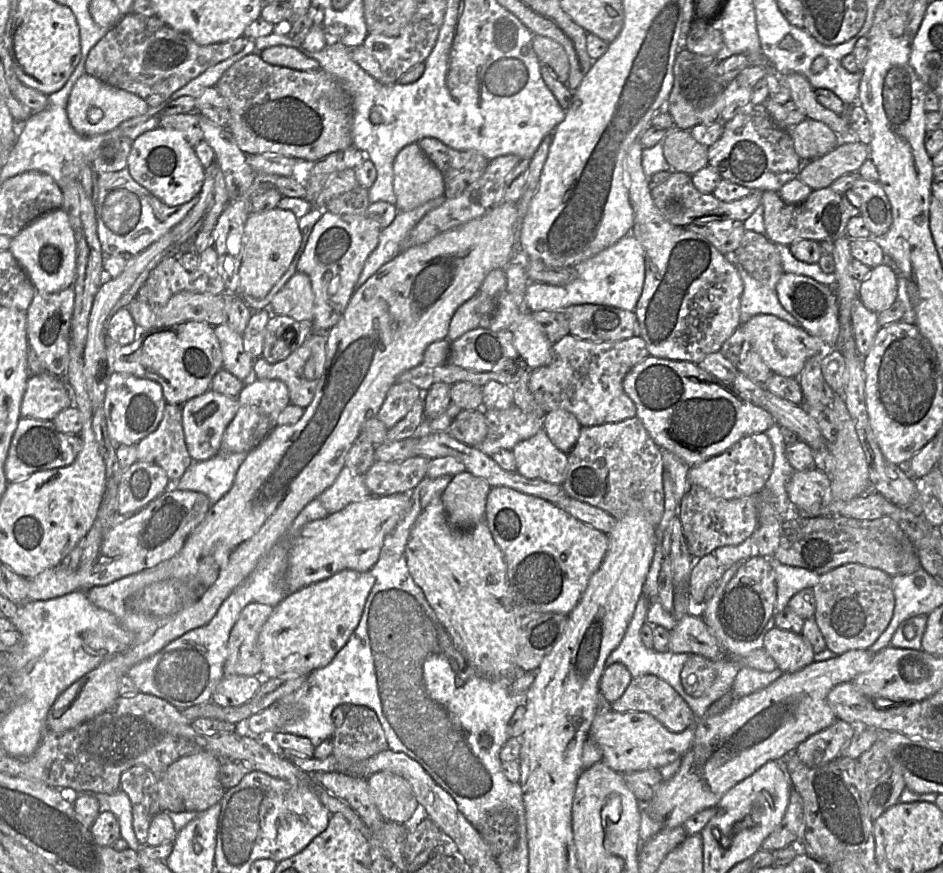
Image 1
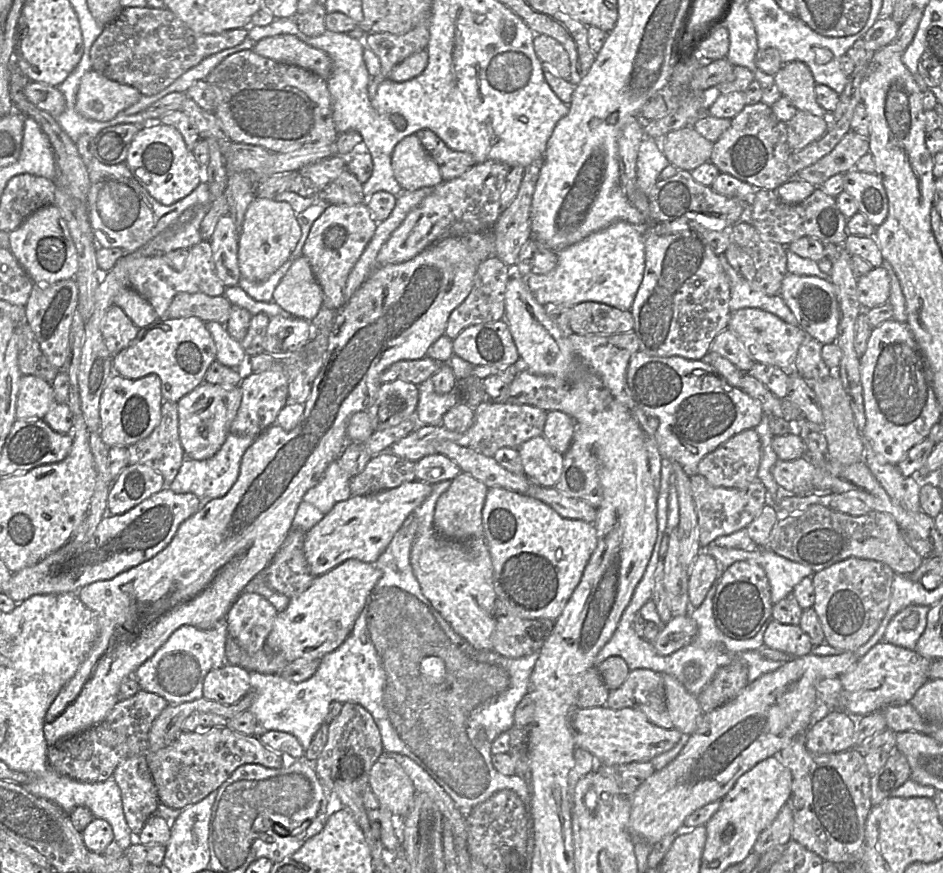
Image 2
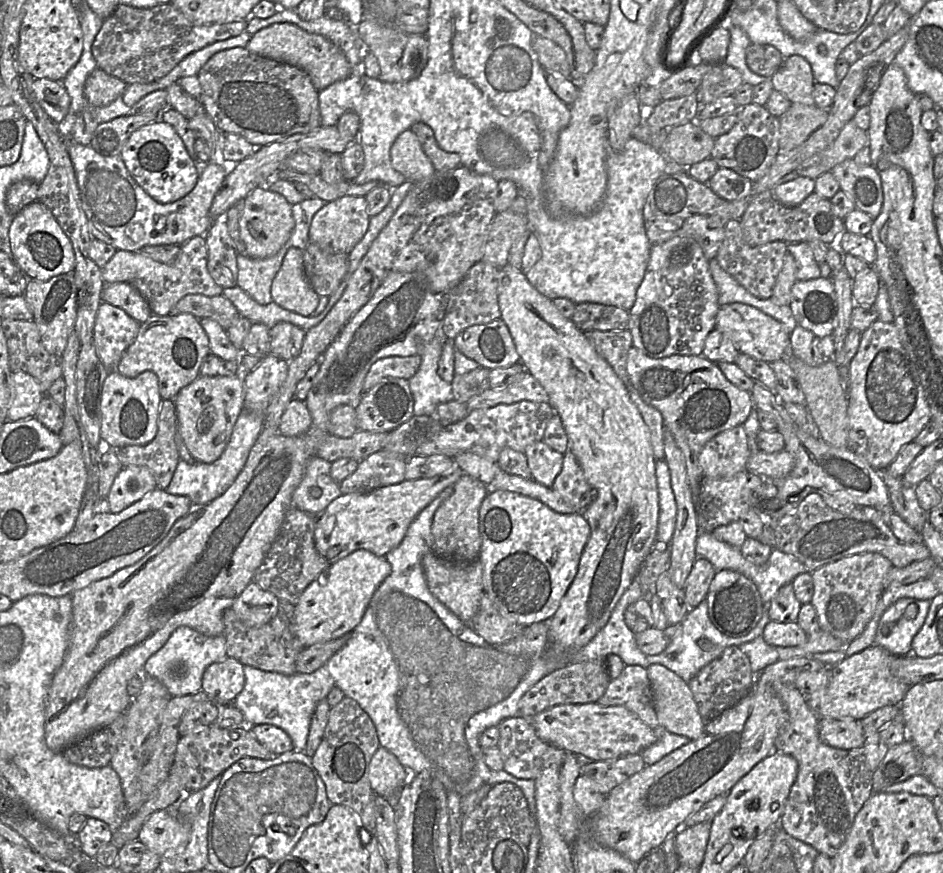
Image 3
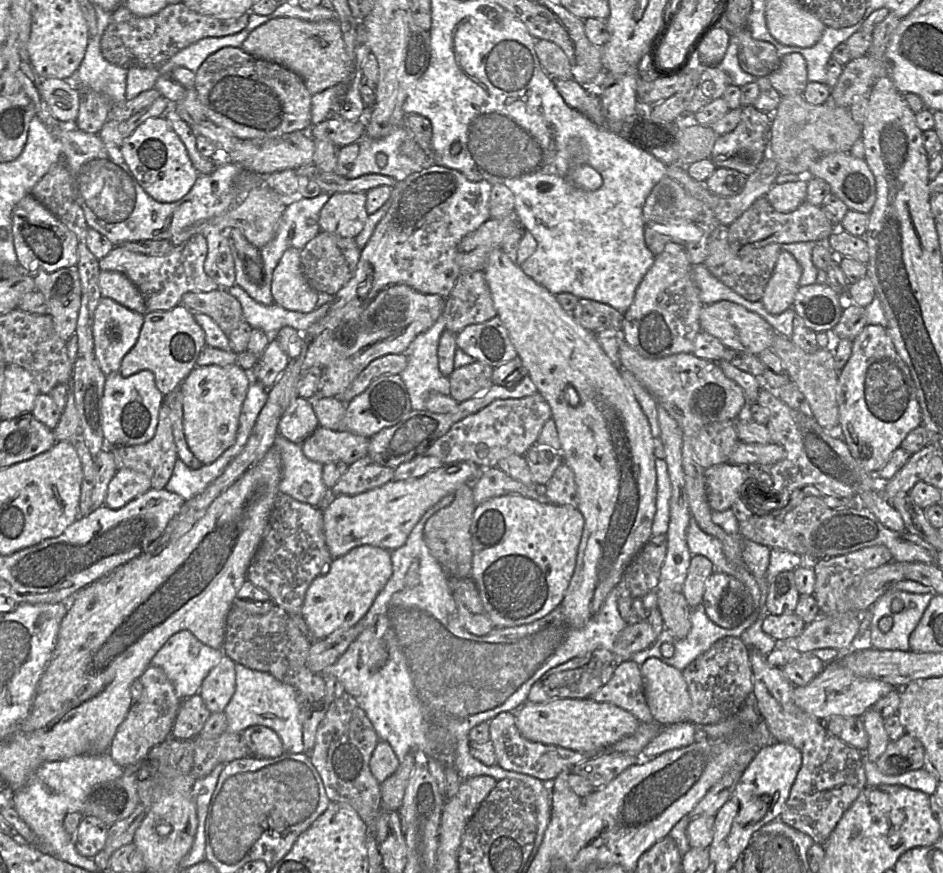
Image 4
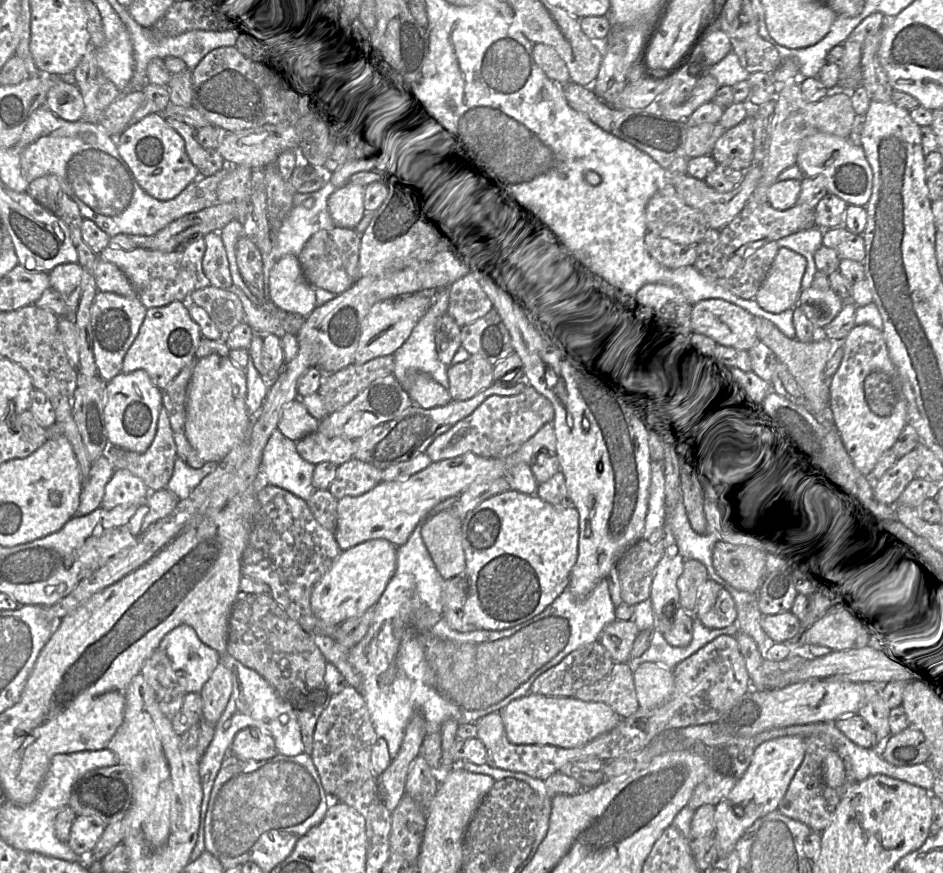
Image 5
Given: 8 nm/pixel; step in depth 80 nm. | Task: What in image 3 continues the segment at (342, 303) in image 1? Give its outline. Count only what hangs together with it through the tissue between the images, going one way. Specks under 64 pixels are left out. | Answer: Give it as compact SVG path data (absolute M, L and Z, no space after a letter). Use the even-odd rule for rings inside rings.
M342 196L326 203L314 215L309 229L309 243L315 243L329 253L349 255L366 234L369 221L365 196Z

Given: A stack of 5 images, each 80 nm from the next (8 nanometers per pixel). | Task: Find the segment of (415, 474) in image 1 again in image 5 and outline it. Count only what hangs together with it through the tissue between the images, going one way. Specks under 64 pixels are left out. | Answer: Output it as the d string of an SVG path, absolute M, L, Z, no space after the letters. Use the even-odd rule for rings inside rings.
M358 459L337 466L336 475L328 490L337 499L359 496L382 482L382 470Z

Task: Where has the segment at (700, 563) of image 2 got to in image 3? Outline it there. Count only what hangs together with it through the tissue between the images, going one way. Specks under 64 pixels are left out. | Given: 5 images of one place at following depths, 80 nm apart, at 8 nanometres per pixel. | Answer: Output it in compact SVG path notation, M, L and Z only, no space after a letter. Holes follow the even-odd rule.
M697 557L684 586L686 603L690 608L697 607L707 596L710 584L717 570L703 557Z

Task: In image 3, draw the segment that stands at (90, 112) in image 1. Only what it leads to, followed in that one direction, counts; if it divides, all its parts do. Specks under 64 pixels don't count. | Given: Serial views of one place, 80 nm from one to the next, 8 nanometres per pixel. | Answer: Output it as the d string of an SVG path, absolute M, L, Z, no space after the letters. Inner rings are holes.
M95 69L87 78L84 94L92 107L105 107L120 96L123 96L127 84L103 70Z

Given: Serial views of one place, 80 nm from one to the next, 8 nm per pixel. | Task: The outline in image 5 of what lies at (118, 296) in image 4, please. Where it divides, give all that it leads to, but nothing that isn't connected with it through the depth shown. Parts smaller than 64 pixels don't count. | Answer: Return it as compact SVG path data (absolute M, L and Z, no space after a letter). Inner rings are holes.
M97 258L94 278L98 291L111 292L126 298L136 297L136 293L126 275L114 264Z

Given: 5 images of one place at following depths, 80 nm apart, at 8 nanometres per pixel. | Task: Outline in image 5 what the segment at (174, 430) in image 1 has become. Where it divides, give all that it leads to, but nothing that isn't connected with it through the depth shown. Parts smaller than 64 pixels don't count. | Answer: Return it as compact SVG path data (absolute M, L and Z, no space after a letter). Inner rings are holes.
M163 406L160 409L155 437L145 452L135 453L113 445L108 445L103 450L102 455L107 458L115 470L128 470L130 473L140 478L150 492L165 489L172 476L174 462L177 457L173 432L170 427L167 411Z

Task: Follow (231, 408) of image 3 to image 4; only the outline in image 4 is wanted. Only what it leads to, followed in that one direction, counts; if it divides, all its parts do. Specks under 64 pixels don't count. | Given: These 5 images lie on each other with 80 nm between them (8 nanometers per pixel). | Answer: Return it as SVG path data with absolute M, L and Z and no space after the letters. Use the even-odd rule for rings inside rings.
M237 364L196 366L179 385L183 396L185 440L190 451L203 465L214 462L234 444L250 373Z

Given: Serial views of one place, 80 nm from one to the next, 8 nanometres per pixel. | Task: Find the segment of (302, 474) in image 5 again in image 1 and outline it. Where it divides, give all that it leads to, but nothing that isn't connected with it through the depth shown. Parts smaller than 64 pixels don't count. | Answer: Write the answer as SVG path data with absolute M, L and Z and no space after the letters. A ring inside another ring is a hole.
M345 465L333 484L316 499L321 502L328 514L332 514L369 496L371 493L364 483L363 475L354 473Z

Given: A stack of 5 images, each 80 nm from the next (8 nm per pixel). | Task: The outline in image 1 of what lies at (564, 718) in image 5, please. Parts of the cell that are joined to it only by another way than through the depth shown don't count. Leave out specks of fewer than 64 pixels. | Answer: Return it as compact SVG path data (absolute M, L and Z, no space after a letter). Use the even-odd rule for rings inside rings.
M597 712L590 730L593 740L602 752L602 762L612 770L624 774L647 769L659 770L676 760L691 748L694 741L694 727L674 733L656 718L645 712Z

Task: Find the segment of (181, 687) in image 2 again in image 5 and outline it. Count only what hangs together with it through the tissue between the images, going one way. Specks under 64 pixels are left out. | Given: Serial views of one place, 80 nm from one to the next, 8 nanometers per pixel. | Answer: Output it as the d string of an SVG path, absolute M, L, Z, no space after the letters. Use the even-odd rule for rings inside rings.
M181 624L168 632L161 641L160 649L170 659L172 667L177 672L186 693L199 693L222 657L216 650L205 645L198 638L194 629L187 624Z

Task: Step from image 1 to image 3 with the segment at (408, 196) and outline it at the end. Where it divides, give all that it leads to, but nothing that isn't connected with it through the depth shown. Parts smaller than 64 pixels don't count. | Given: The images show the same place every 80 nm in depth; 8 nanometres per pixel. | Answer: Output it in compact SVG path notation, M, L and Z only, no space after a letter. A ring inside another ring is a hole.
M410 129L398 136L390 155L392 167L406 178L406 182L421 181L436 171L417 136Z

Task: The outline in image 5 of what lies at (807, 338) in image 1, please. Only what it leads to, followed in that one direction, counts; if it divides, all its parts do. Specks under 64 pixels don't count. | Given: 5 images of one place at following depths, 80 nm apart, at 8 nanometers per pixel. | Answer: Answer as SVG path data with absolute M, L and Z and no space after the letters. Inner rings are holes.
M707 299L692 305L690 328L714 345L749 350L760 342L755 316L723 299Z

